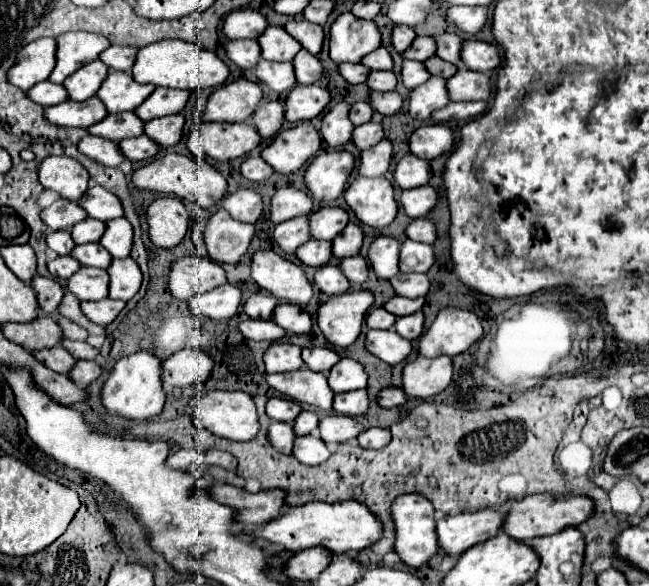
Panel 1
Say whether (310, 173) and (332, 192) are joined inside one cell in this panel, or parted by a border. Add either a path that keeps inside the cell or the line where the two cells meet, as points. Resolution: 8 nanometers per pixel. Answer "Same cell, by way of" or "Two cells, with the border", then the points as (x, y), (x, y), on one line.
Same cell, by way of (326, 179)

